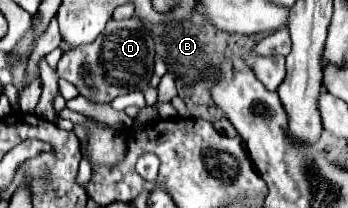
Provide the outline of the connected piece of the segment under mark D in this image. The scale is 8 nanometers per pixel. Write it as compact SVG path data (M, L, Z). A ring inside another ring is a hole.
M132 16L126 20L110 20L104 32L92 42L82 44L70 52L64 52L58 68L58 76L72 82L80 96L96 102L96 104L110 104L116 96L128 94L134 90L144 90L150 84L154 74L154 40L148 28ZM106 38L106 46L104 46Z

